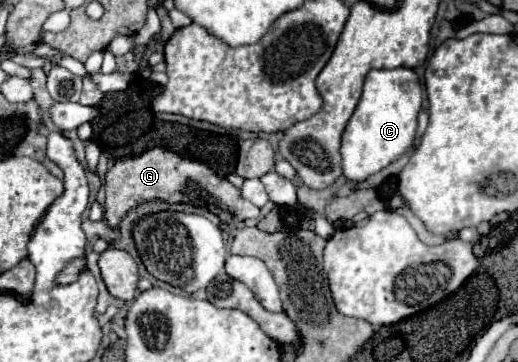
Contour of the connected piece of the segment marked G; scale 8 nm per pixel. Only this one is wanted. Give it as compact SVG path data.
M162 147L150 149L150 151L146 151L138 157L126 157L126 159L116 161L108 169L104 189L106 189L104 219L112 229L118 227L120 219L124 217L124 213L130 207L134 207L142 201L154 199L154 197L166 199L170 203L180 201L180 203L202 205L226 223L236 223L236 221L244 221L244 219L260 219L262 217L258 207L254 207L250 201L246 201L232 183L228 183L226 179L212 173L204 163L182 159L180 155L176 155L172 151L166 151Z

